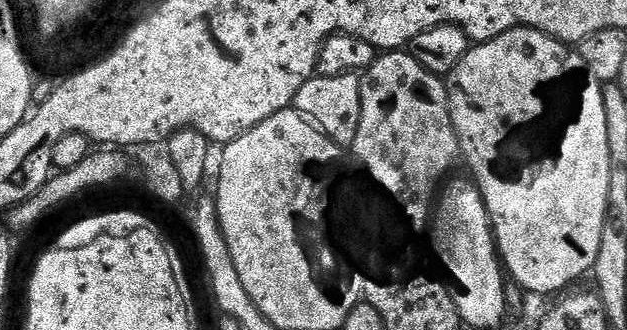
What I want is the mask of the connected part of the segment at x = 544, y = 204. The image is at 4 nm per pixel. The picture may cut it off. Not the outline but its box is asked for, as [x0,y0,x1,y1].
[449,28,611,295]

